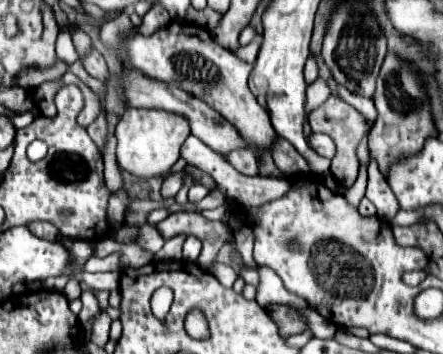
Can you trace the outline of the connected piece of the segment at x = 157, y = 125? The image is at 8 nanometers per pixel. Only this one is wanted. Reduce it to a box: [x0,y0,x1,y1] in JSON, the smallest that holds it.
[115,109,189,177]

